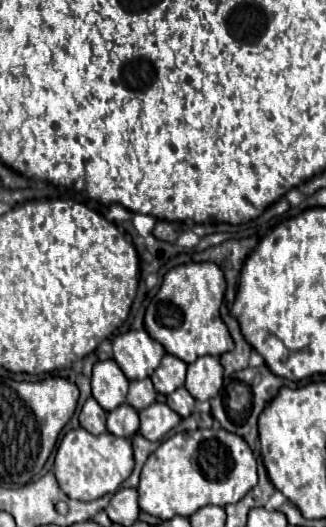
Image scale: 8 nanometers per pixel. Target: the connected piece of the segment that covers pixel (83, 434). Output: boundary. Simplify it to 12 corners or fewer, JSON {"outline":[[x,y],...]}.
{"outline":[[83,428],[63,436],[53,472],[73,500],[117,492],[131,440]]}

